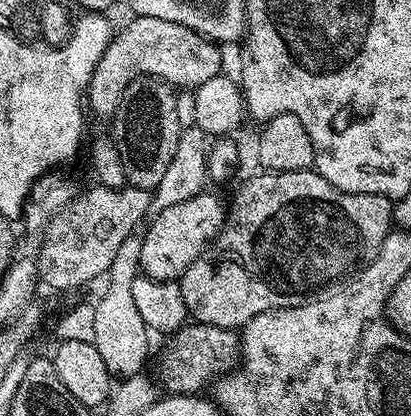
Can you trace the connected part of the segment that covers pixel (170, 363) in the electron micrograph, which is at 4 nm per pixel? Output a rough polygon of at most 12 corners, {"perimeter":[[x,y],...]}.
{"perimeter":[[188,322],[160,356],[165,393],[203,393],[237,367],[233,329]]}

